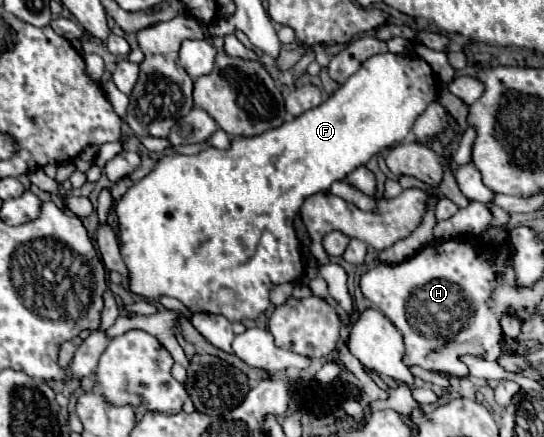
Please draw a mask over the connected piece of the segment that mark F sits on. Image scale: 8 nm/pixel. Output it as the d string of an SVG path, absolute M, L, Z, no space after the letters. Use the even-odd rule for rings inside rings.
M393 53L375 55L325 103L303 113L303 117L285 121L279 129L259 137L235 137L225 151L207 147L197 155L161 157L149 175L117 199L119 249L129 271L129 289L151 303L167 295L179 299L193 313L217 313L229 321L255 321L269 309L269 291L275 285L303 279L299 239L293 225L285 225L285 219L293 221L307 197L327 191L333 181L343 181L381 149L407 139L417 117L437 99L435 85L433 71L423 59ZM191 197L199 197L201 209L189 209L189 203L195 203Z

